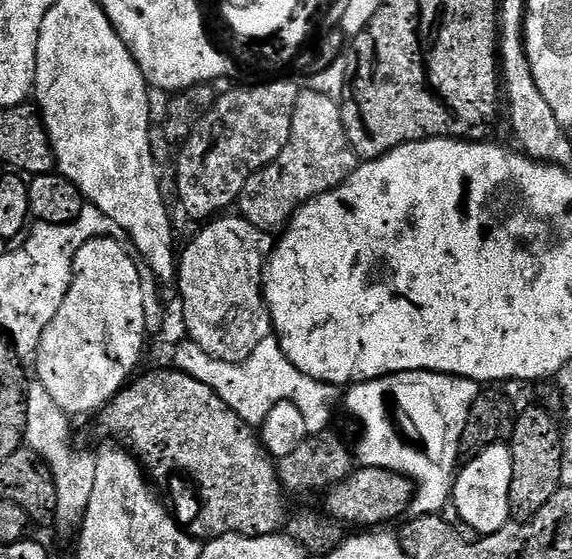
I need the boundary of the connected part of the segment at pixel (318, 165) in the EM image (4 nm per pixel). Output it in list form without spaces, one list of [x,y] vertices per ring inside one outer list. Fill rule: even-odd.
[[[300,112],[294,113],[283,152],[279,152],[270,166],[263,167],[258,174],[252,174],[245,181],[239,199],[242,216],[257,230],[280,231],[305,202],[334,190],[343,181],[336,162],[340,146],[340,140],[321,127],[319,115],[304,118]]]

